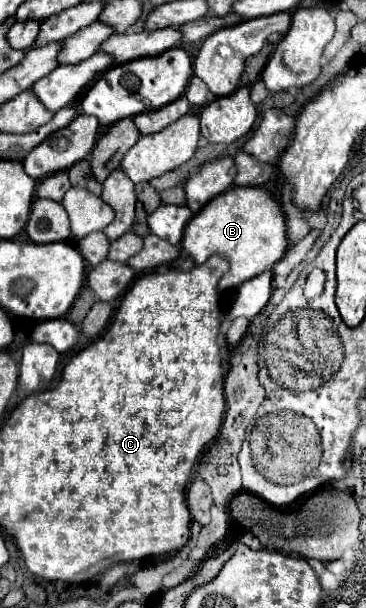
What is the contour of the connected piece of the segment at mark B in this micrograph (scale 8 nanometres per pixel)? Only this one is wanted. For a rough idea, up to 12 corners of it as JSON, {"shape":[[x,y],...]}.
{"shape":[[230,187],[190,219],[196,265],[230,261],[234,289],[286,255],[284,215],[262,187]]}

